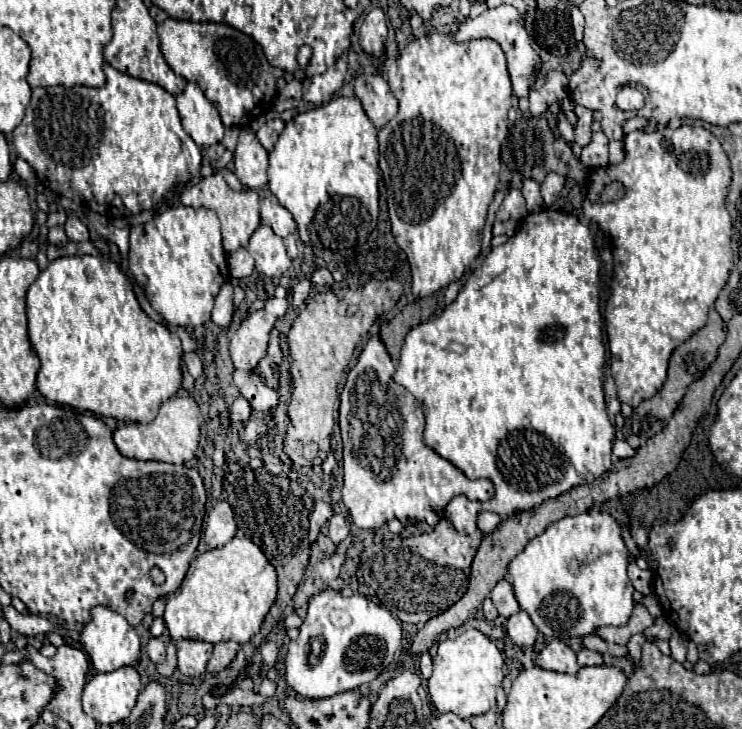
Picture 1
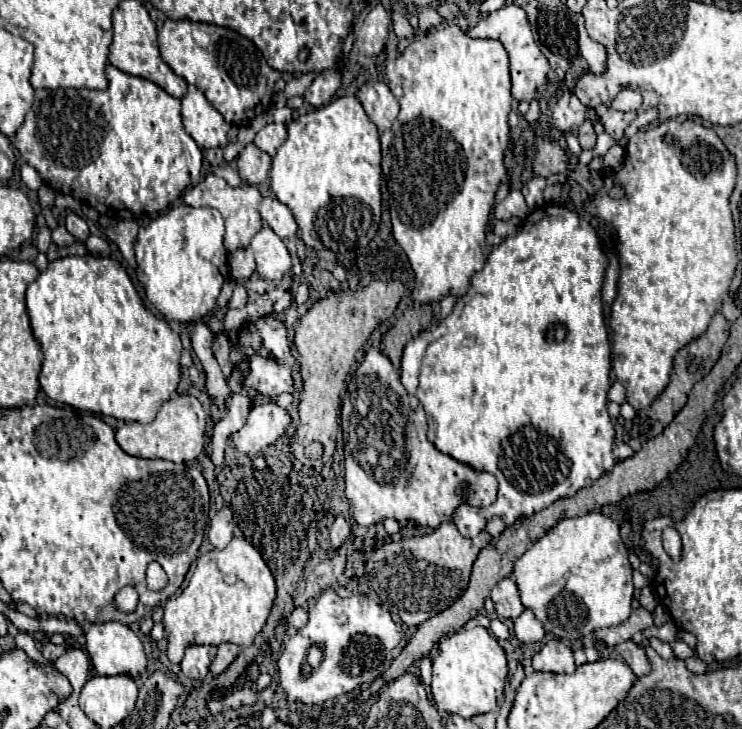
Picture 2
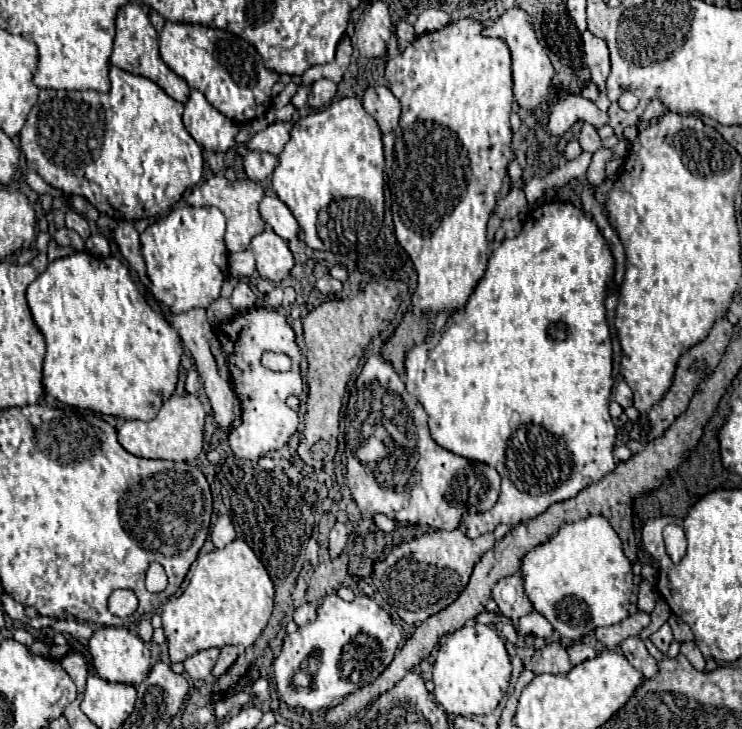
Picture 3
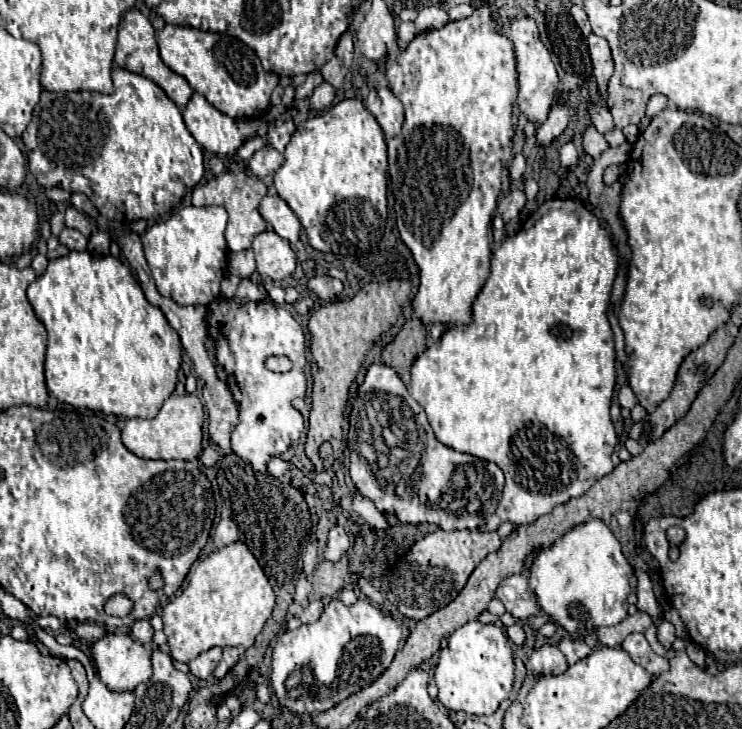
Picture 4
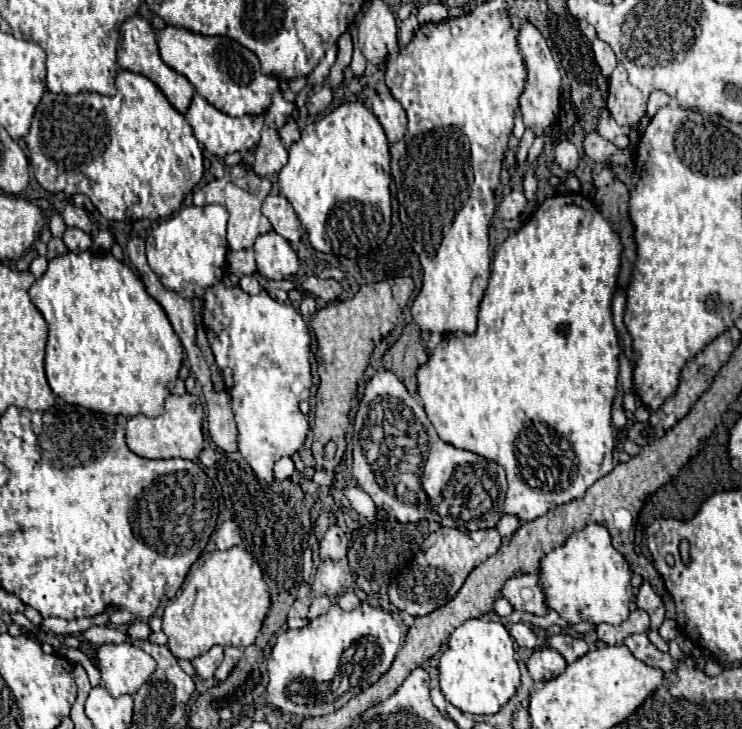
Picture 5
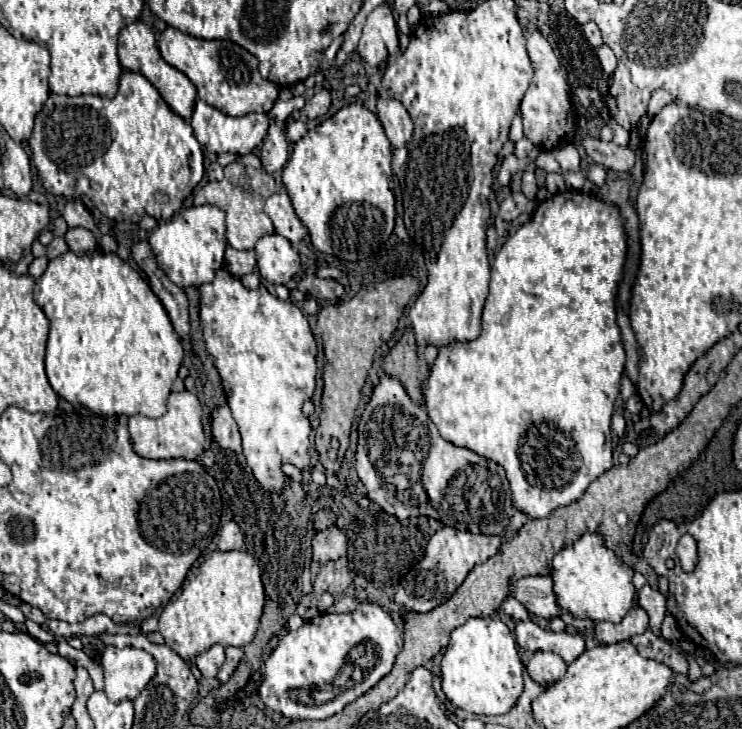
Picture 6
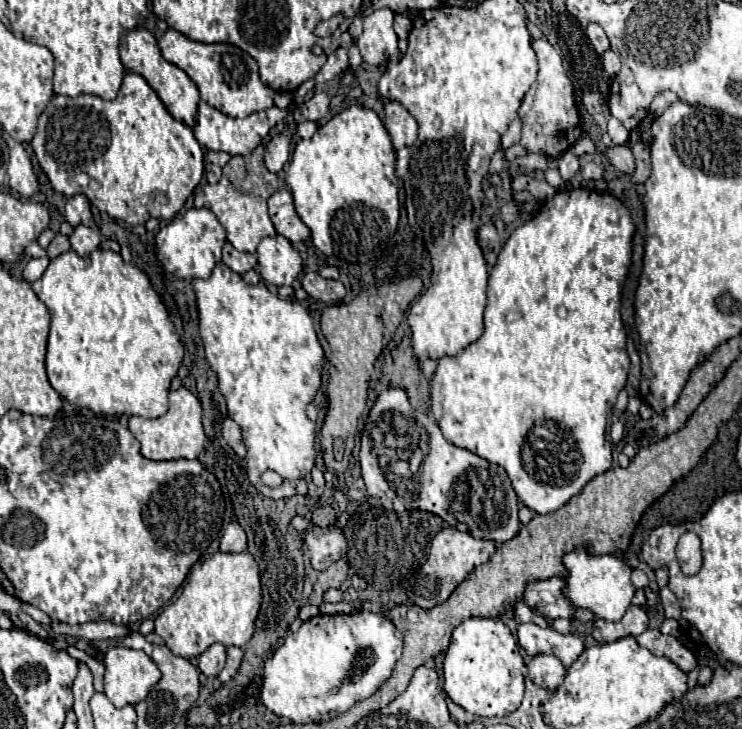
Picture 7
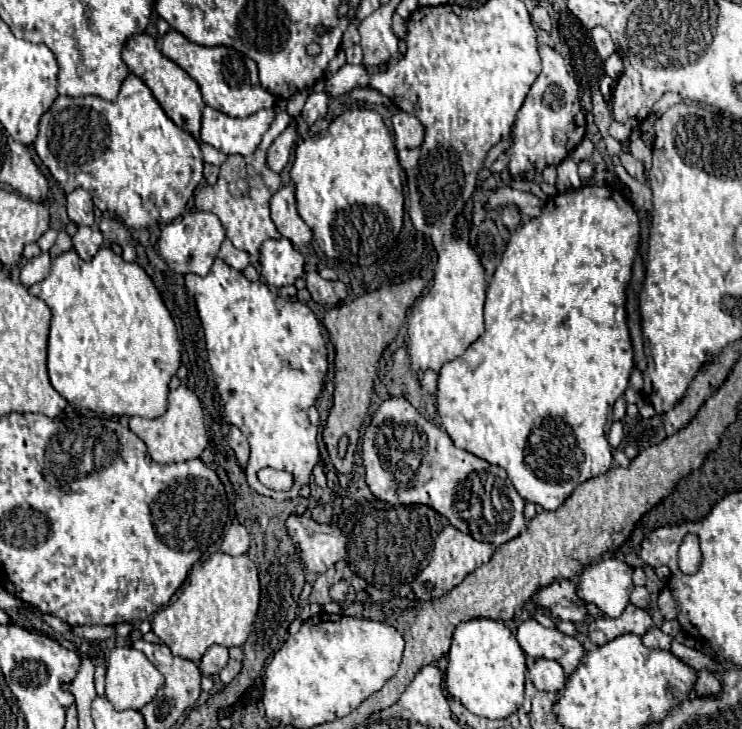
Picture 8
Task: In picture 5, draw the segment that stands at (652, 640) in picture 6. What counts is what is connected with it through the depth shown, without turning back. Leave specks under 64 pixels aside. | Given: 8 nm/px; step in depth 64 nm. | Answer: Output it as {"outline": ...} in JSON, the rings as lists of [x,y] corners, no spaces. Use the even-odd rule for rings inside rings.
{"outline":[[[634,634],[634,636],[628,636],[626,642],[624,642],[638,660],[646,662],[648,666],[654,666],[654,668],[660,668],[664,672],[672,672],[676,668],[676,662],[672,660],[672,656],[668,652],[660,652],[650,640],[648,640],[648,634]]]}

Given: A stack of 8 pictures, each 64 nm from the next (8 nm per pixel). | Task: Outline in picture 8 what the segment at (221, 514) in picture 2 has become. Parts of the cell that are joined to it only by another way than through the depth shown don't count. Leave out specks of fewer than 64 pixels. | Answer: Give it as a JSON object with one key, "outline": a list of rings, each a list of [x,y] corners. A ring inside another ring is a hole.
{"outline":[[[232,524],[224,536],[222,552],[230,554],[230,556],[240,556],[240,554],[248,552],[248,544],[250,544],[250,538],[248,538],[246,528],[242,524]]]}

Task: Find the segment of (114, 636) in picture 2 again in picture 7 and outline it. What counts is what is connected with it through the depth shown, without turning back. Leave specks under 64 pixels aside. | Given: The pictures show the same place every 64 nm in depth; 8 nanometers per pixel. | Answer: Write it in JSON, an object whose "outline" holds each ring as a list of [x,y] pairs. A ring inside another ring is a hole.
{"outline":[[[114,646],[106,652],[104,694],[116,708],[142,702],[162,678],[156,664],[142,650]]]}

